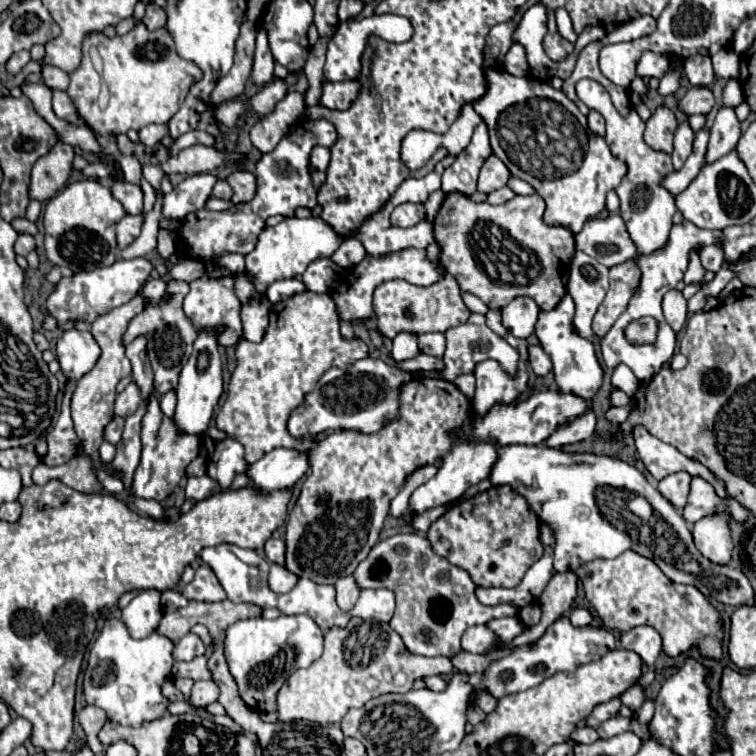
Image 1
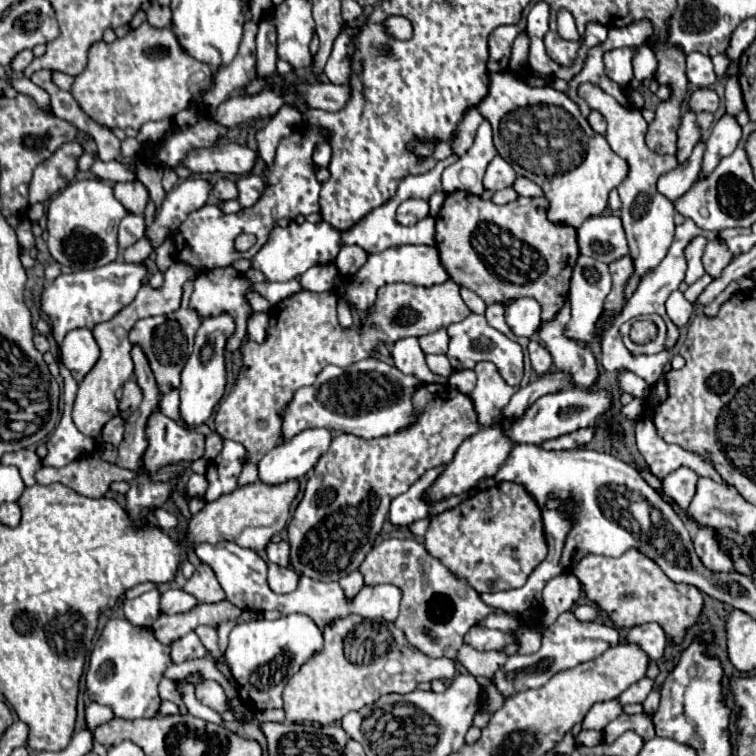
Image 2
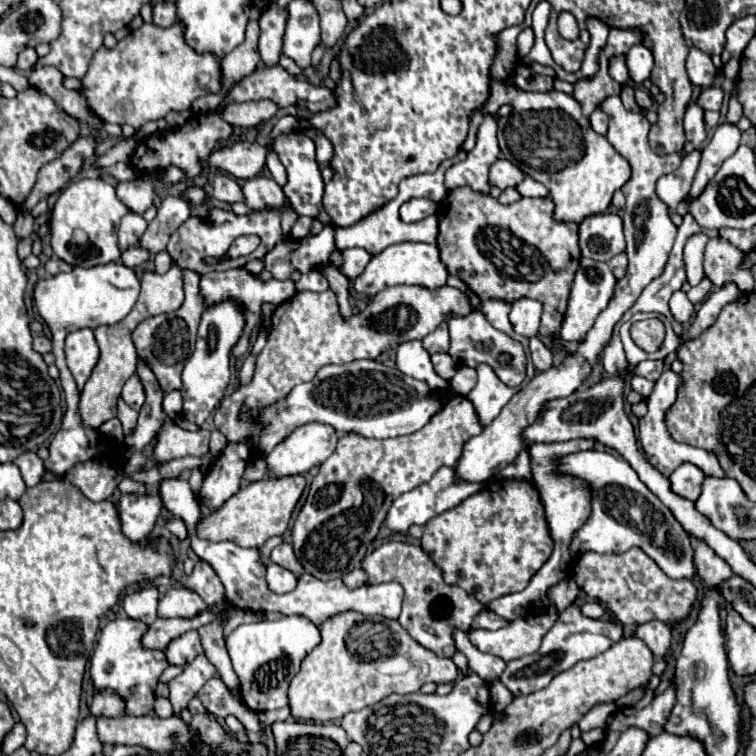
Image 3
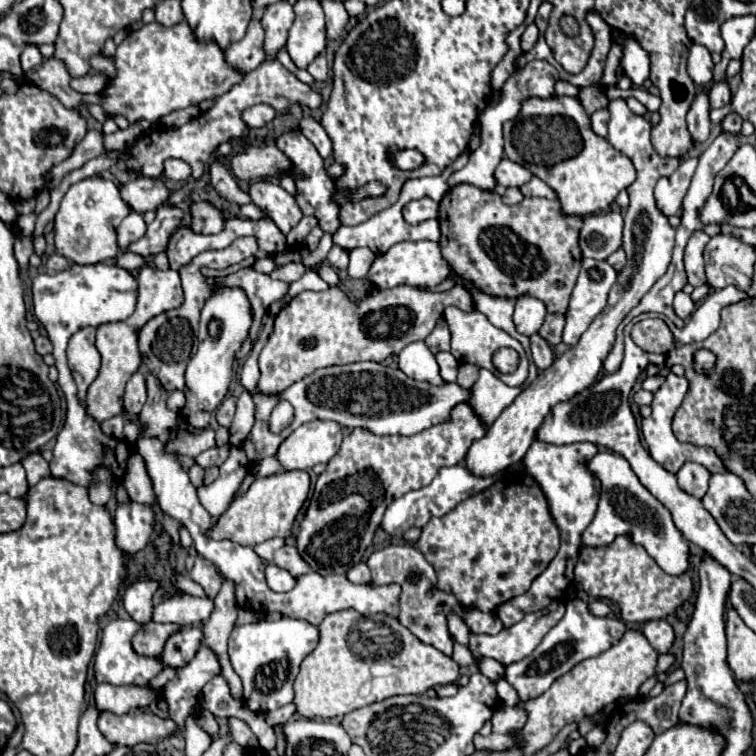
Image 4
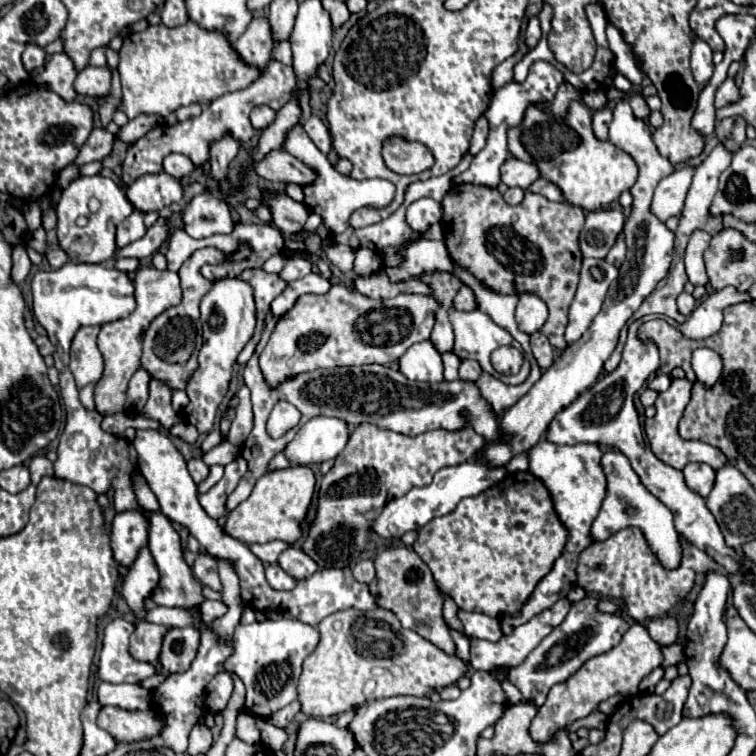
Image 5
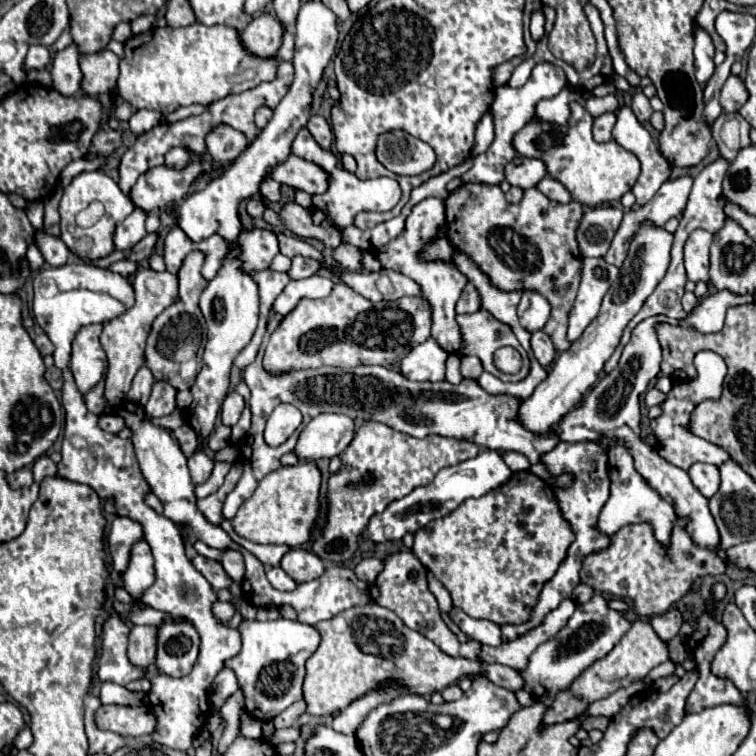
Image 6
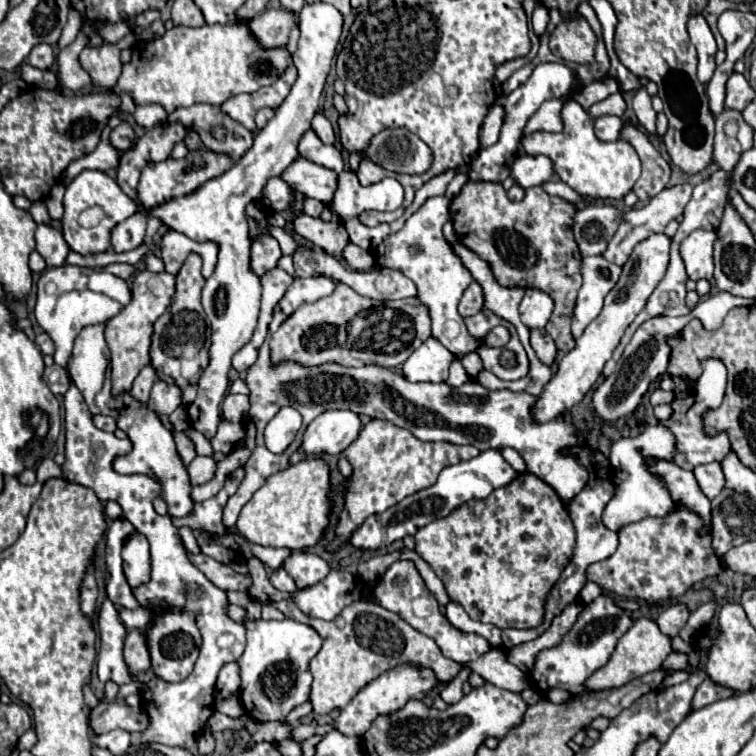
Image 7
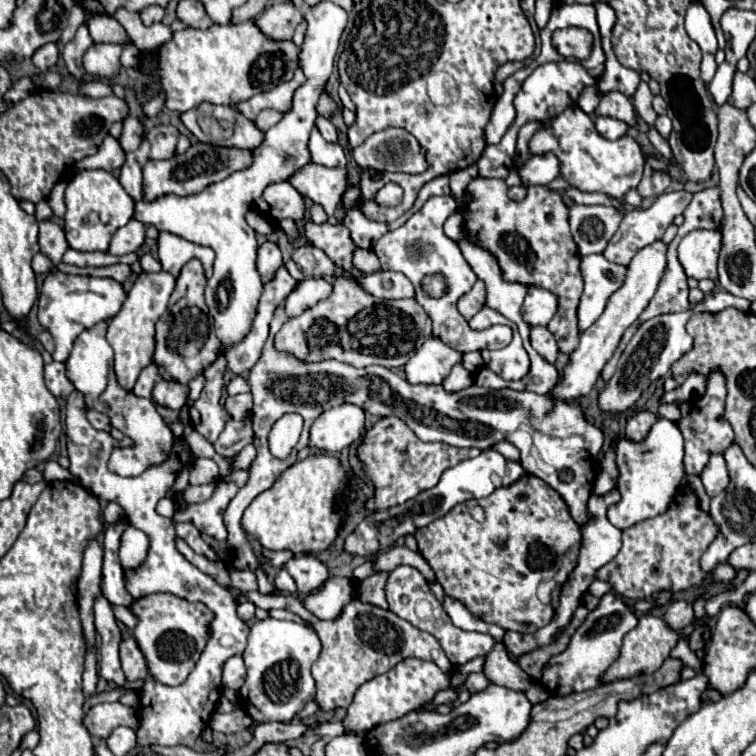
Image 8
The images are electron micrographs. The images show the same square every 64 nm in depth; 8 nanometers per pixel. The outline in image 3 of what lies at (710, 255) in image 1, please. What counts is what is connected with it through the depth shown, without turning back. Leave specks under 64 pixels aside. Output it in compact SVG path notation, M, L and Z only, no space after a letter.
M712 238L706 244L704 252L704 272L706 278L716 288L722 288L728 282L734 282L740 292L752 292L754 288L754 278L750 268L742 268L746 252L740 252L734 244L728 244L724 238Z

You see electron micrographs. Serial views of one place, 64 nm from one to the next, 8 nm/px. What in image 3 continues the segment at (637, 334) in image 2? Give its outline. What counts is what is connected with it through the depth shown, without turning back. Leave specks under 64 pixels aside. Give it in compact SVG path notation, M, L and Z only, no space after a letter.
M654 318L632 324L632 340L642 346L646 352L656 352L662 344L662 336L654 332Z

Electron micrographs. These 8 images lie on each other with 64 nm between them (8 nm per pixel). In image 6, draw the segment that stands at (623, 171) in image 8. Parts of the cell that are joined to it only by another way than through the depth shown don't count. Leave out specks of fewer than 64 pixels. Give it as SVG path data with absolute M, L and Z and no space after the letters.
M578 102L570 104L570 118L562 128L530 120L514 136L514 148L524 158L544 160L548 176L562 182L576 202L588 206L600 206L602 202L620 200L634 186L640 174L640 162L636 160L636 156L632 156L632 152L620 148L620 144L616 144L614 140L600 144L592 138L592 116Z

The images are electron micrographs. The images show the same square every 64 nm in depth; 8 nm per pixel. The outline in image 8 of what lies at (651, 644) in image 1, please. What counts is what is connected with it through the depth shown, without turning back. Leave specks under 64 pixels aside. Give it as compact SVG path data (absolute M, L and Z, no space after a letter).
M676 600L668 606L666 614L664 614L664 620L668 622L670 628L674 630L682 630L686 628L692 620L694 620L694 610L692 610L692 604L690 602L684 602L684 600Z

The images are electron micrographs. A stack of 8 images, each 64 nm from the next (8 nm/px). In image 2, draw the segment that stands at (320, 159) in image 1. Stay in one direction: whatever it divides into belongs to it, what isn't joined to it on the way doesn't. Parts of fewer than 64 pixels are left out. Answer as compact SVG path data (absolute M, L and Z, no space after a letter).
M328 142L316 144L316 150L314 150L314 164L320 166L320 168L322 168L322 166L328 166L330 158L332 158L332 148L330 148L330 144L328 144Z

